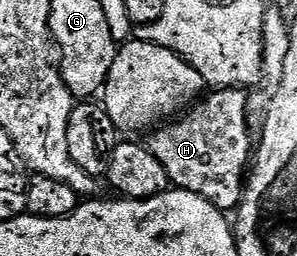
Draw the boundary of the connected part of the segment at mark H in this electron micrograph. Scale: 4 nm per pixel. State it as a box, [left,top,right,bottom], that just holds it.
[144,89,252,213]

